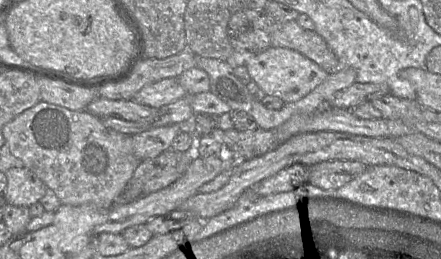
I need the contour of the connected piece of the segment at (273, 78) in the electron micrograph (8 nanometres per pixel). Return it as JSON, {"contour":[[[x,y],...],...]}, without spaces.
{"contour":[[[269,47],[248,61],[246,68],[252,80],[269,96],[281,98],[285,103],[300,100],[321,84],[329,73],[301,53],[283,47]]]}

